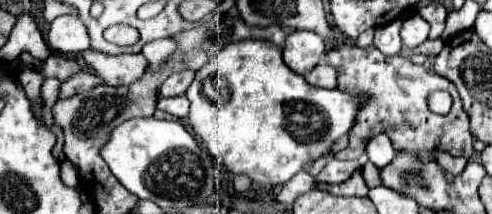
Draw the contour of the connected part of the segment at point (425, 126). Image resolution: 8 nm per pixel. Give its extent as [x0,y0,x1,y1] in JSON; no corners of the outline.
[324,45,476,161]

